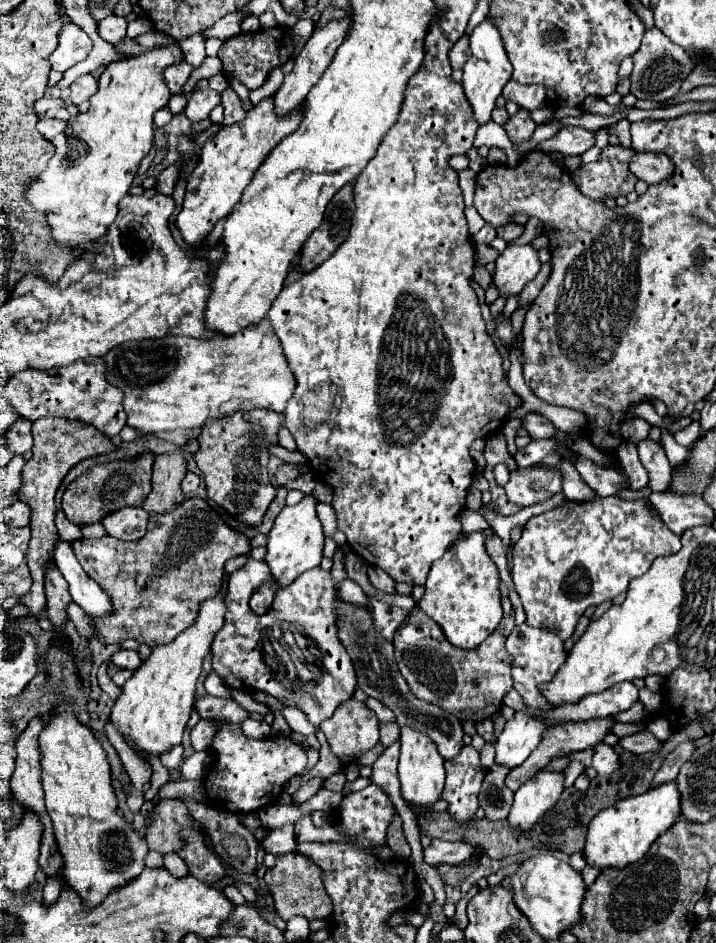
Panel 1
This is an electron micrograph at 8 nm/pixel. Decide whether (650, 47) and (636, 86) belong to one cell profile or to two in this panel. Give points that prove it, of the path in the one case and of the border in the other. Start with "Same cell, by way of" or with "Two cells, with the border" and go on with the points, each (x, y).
Same cell, by way of (639, 67)

